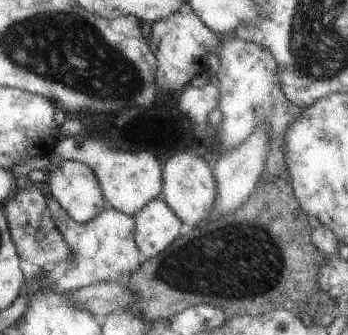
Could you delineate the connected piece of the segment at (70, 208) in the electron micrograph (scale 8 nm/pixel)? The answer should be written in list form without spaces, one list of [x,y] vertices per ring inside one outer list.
[[[65,160],[60,167],[46,172],[52,197],[78,223],[88,223],[105,207],[104,196],[89,165],[78,160]]]

